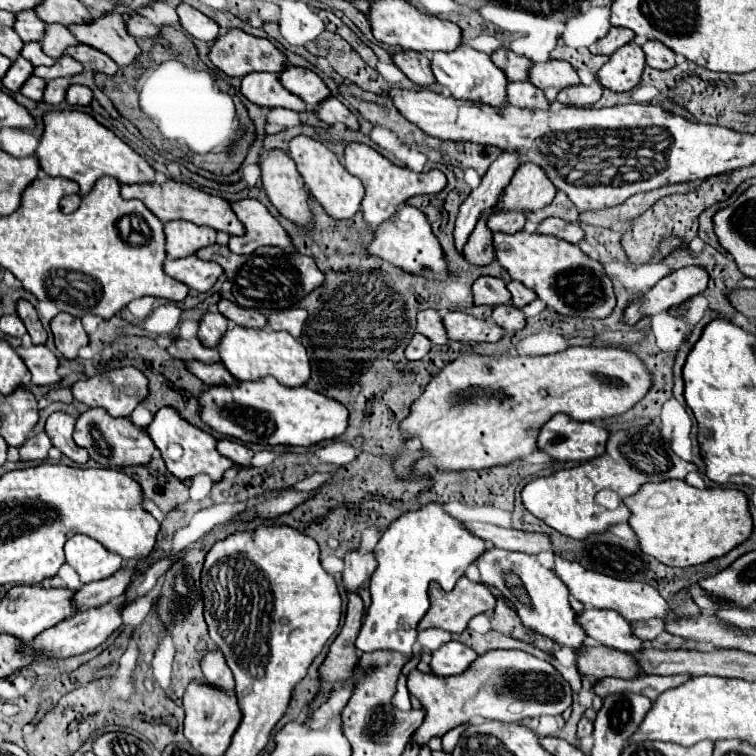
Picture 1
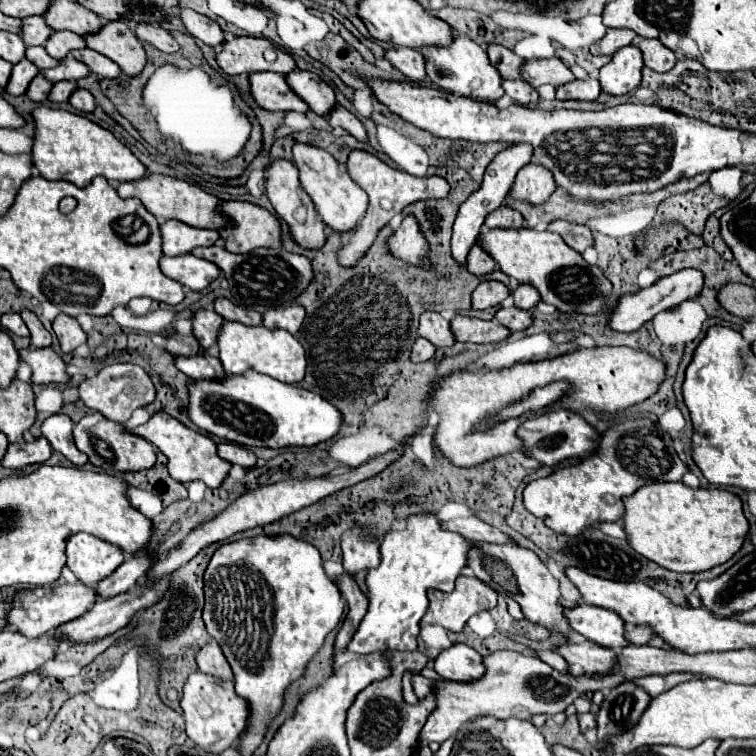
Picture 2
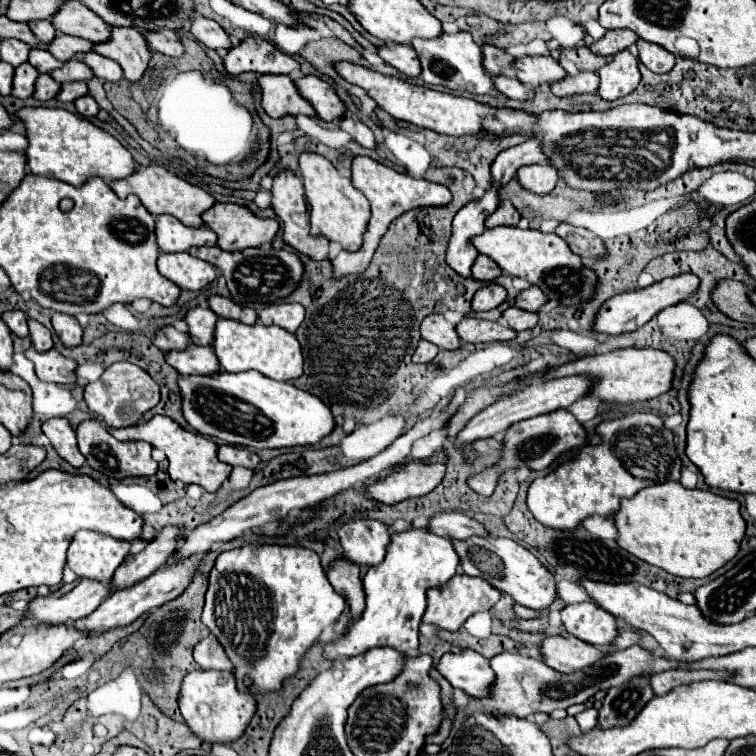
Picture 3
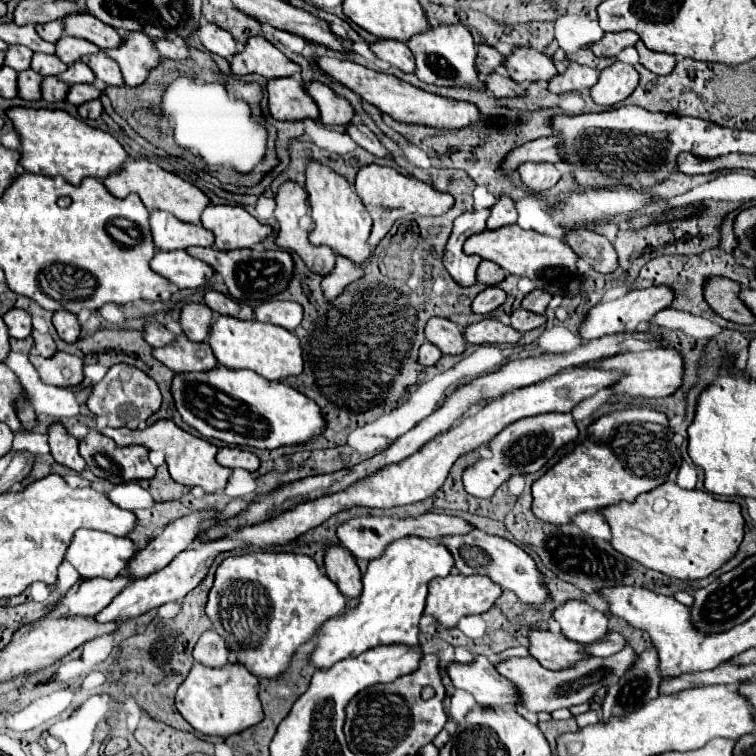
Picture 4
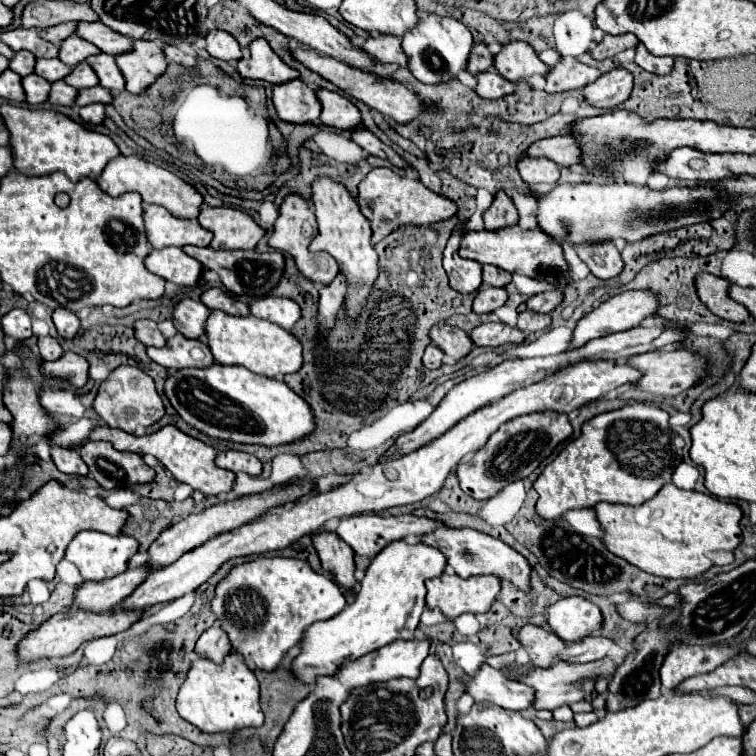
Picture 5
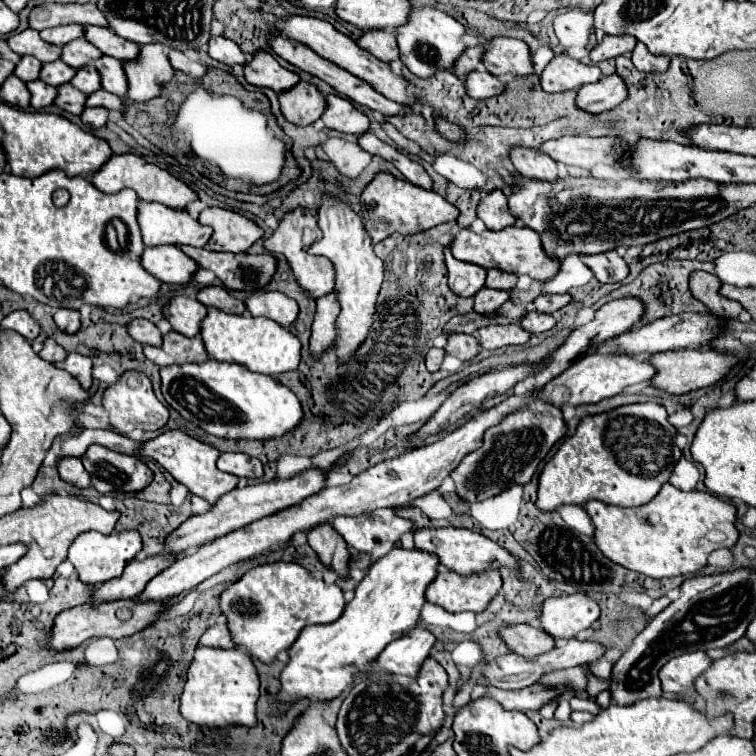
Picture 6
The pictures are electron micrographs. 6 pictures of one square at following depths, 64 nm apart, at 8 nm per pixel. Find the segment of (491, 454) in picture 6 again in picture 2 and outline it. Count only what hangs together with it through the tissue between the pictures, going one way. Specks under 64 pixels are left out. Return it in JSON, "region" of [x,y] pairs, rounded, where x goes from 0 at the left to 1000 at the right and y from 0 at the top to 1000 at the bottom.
{"region":[[[730,542],[725,548],[701,553],[696,558],[690,558],[683,569],[683,577],[690,582],[690,601],[712,608],[717,616],[733,616],[749,606],[772,606],[780,598],[788,595],[794,577],[788,574],[788,569],[762,545],[754,542]]]}

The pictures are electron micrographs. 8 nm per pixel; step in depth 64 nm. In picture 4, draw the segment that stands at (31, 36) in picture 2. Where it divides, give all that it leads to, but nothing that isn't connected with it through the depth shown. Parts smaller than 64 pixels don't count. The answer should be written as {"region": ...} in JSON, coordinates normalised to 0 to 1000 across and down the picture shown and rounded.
{"region":[[[79,26],[69,29],[69,32],[50,32],[48,42],[53,45],[53,50],[58,50],[61,56],[77,56],[79,48],[85,45],[85,32],[79,32]]]}

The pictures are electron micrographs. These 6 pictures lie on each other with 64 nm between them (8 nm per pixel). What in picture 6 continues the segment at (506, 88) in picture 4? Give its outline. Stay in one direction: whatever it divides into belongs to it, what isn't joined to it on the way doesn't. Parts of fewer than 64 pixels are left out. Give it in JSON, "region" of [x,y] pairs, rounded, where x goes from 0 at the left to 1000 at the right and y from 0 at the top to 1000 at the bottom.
{"region":[[[632,90],[616,101],[616,124],[622,130],[651,130],[667,119],[667,108],[651,101],[643,90]]]}

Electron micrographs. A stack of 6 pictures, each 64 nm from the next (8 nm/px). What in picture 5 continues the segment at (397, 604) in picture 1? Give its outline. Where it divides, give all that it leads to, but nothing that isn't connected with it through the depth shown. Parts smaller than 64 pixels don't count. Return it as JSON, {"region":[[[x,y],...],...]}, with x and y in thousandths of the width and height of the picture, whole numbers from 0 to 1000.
{"region":[[[513,720],[487,749],[481,767],[471,783],[466,802],[458,802],[447,815],[434,823],[418,823],[402,836],[397,847],[399,862],[389,870],[384,886],[386,894],[405,905],[418,907],[423,894],[442,894],[458,873],[471,873],[476,868],[500,860],[526,844],[548,844],[561,796],[561,770],[566,765],[582,762],[587,757],[587,735],[582,728],[563,720]]]}

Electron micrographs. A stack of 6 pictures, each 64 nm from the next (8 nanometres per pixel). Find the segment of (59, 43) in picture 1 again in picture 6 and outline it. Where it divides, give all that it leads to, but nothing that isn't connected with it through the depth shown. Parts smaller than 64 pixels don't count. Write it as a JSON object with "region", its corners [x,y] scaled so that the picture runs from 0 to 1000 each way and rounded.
{"region":[[[106,50],[106,53],[98,53],[95,58],[87,58],[82,63],[82,79],[95,87],[95,90],[108,90],[111,85],[116,82],[124,82],[130,77],[135,77],[138,71],[124,61],[119,58],[114,50]]]}

